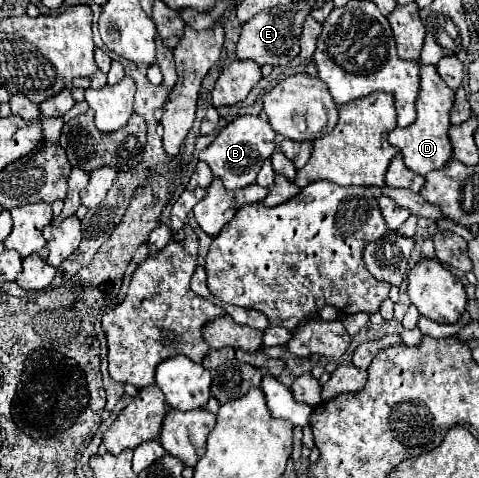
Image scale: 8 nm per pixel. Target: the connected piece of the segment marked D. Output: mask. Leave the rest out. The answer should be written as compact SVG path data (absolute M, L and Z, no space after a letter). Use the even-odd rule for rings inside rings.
M421 66L421 90L417 98L417 120L407 128L395 128L389 132L389 144L401 150L403 162L415 174L427 176L431 170L445 168L451 160L451 140L449 140L449 114L453 106L455 92L441 80L435 66Z

